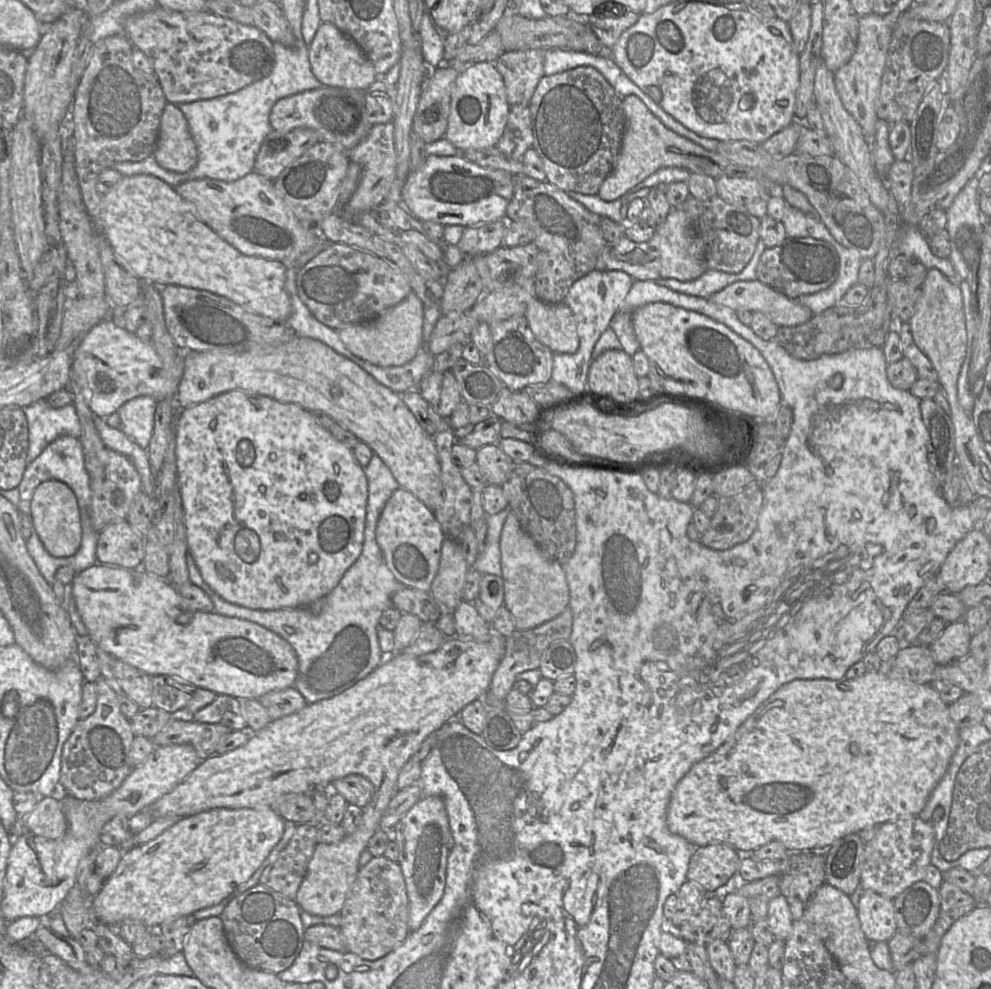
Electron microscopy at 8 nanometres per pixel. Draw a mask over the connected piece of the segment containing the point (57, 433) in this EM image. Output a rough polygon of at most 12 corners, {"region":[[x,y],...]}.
{"region":[[40,399],[22,409],[27,464],[58,437],[80,437],[73,403]]}

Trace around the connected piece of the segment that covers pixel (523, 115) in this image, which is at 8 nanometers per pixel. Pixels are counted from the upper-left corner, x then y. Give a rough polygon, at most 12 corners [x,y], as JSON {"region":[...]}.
{"region":[[529,105],[511,106],[495,145],[522,160],[532,147]]}

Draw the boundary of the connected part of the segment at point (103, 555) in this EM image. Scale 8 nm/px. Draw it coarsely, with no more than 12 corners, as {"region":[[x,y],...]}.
{"region":[[126,519],[99,532],[100,564],[140,569],[144,538]]}

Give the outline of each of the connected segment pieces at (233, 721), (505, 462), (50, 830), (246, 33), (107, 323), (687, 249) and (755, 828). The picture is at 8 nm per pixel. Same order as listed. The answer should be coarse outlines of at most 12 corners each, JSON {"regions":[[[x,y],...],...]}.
{"regions":[[[217,695],[193,715],[199,723],[247,731],[242,702]],[[498,444],[476,450],[487,484],[502,485],[512,460]],[[40,796],[24,818],[27,831],[47,839],[67,832],[62,806]],[[157,6],[125,21],[168,103],[266,77],[254,25]],[[111,318],[89,330],[71,379],[92,413],[177,397],[183,351],[167,367]],[[681,207],[646,242],[607,243],[595,270],[687,282],[707,266]],[[884,667],[775,691],[669,799],[743,855],[918,816],[959,729]]]}

